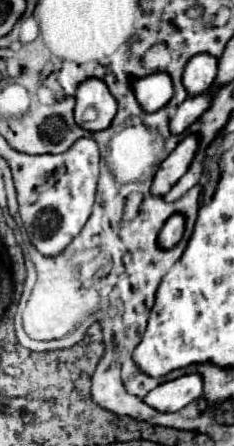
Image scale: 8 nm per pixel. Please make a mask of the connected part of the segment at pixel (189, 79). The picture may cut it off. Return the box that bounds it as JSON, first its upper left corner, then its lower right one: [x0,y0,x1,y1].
[182,54,218,96]

